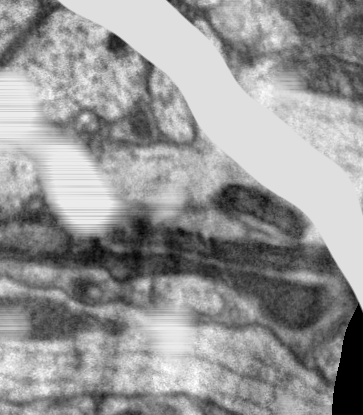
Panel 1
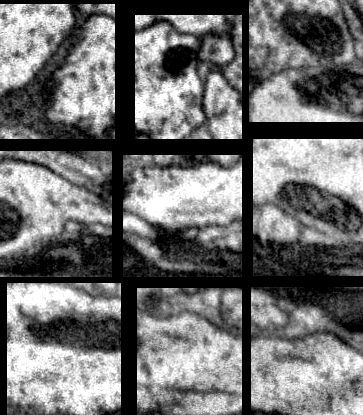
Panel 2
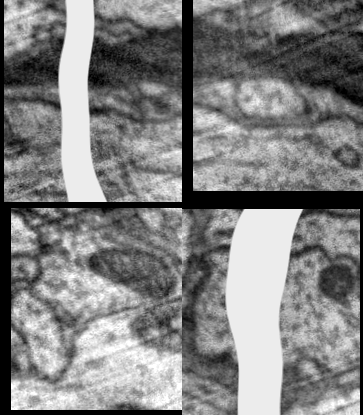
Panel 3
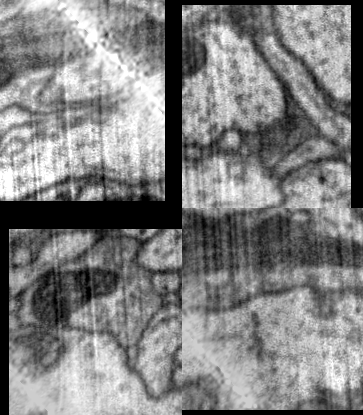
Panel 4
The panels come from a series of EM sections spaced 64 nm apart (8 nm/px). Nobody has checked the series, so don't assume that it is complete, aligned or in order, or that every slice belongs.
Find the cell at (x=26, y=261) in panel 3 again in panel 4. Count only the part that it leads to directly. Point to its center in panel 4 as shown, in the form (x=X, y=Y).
(x=169, y=282)

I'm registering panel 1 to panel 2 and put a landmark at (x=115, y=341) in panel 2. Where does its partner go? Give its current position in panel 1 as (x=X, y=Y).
(x=51, y=329)

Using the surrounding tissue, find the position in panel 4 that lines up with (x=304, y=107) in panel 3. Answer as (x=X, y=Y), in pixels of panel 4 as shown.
(x=55, y=90)

